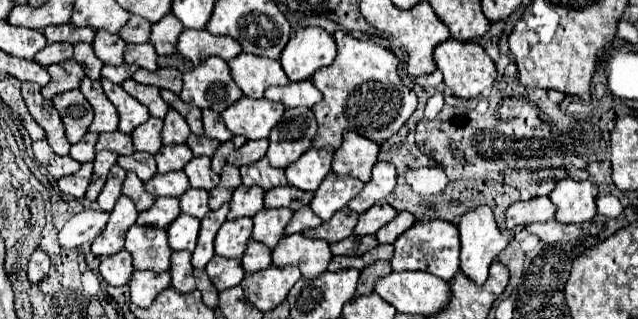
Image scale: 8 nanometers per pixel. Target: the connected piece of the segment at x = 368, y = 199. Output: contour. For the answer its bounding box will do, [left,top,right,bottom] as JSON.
[348,161,396,213]

